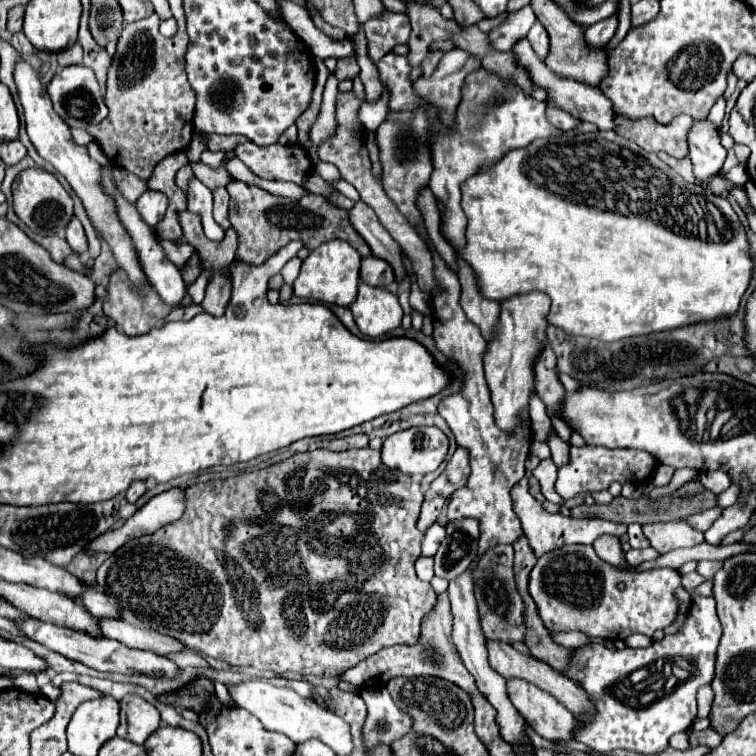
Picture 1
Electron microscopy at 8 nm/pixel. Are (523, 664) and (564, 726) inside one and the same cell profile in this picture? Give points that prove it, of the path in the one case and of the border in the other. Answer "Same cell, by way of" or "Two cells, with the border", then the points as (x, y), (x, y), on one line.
Two cells, with the border (507, 680), (523, 679), (523, 681), (539, 687), (539, 689), (553, 695), (555, 699), (559, 700), (559, 703), (562, 703), (578, 718)

